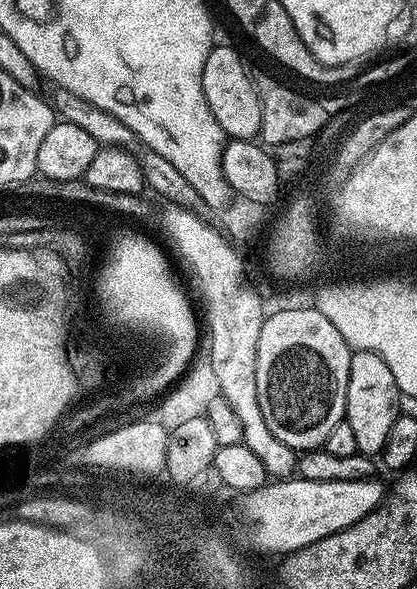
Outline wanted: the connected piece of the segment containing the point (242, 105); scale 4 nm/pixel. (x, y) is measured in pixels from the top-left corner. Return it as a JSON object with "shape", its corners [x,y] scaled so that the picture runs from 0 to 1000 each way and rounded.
{"shape":[[[516,73],[489,105],[484,151],[494,180],[508,187],[513,207],[532,216],[544,233],[564,238],[609,238],[626,226],[624,187],[628,168],[619,165],[612,138],[590,124],[590,109],[561,81]]]}

